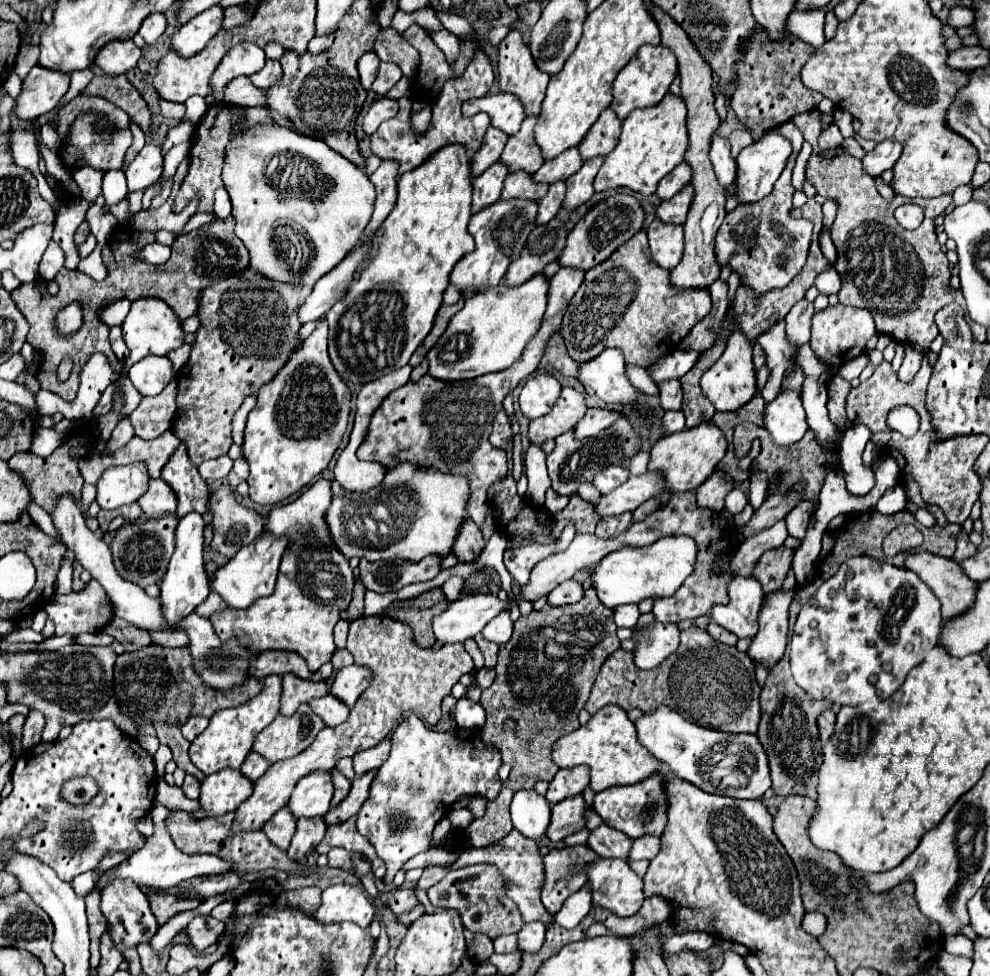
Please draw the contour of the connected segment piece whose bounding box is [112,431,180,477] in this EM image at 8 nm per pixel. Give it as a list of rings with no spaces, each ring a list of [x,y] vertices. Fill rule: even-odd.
[[[164,431],[160,437],[156,437],[152,441],[144,441],[140,437],[134,437],[126,447],[122,447],[120,451],[116,451],[112,455],[112,461],[114,461],[114,465],[128,465],[128,463],[136,463],[136,461],[146,461],[152,477],[160,477],[160,469],[164,467],[168,457],[174,453],[178,443],[180,441],[178,441],[178,437],[174,437],[172,431]]]

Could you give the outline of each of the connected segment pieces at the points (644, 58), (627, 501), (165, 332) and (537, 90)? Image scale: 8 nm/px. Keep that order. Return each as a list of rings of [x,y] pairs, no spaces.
[[[642,45],[638,49],[638,53],[630,59],[630,63],[618,73],[618,77],[614,79],[614,99],[612,99],[612,109],[616,111],[616,115],[620,119],[628,117],[628,113],[632,113],[634,109],[640,107],[652,107],[656,103],[660,103],[660,99],[666,95],[666,91],[670,89],[670,83],[674,81],[678,71],[678,63],[676,57],[670,49],[658,45]]]
[[[646,471],[646,473],[638,475],[638,477],[632,475],[618,489],[614,489],[608,495],[602,495],[596,509],[598,509],[598,513],[602,517],[622,515],[626,511],[634,511],[644,501],[648,501],[652,497],[658,497],[662,493],[666,493],[662,473],[650,473],[650,471]]]
[[[146,297],[146,299],[136,299],[132,303],[132,309],[122,325],[124,331],[124,341],[130,349],[130,361],[128,365],[140,361],[146,355],[168,355],[170,351],[178,349],[184,345],[184,329],[182,329],[182,321],[178,321],[178,315],[174,313],[172,307],[168,307],[164,301]]]
[[[510,29],[498,51],[500,91],[514,93],[524,103],[526,115],[540,113],[540,105],[550,77],[548,73],[542,73],[538,65],[534,65],[534,57],[522,39],[522,33]]]

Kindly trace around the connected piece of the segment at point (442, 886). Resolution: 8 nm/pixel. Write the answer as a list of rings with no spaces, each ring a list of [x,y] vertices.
[[[470,865],[450,871],[440,883],[436,883],[428,891],[428,897],[434,907],[458,909],[466,929],[470,929],[472,933],[486,933],[490,939],[496,939],[498,935],[516,933],[522,929],[522,917],[518,913],[518,907],[504,893],[502,877],[494,865]]]

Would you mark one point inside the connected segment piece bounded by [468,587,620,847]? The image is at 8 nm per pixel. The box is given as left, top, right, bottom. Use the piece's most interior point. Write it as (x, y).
(544, 674)

